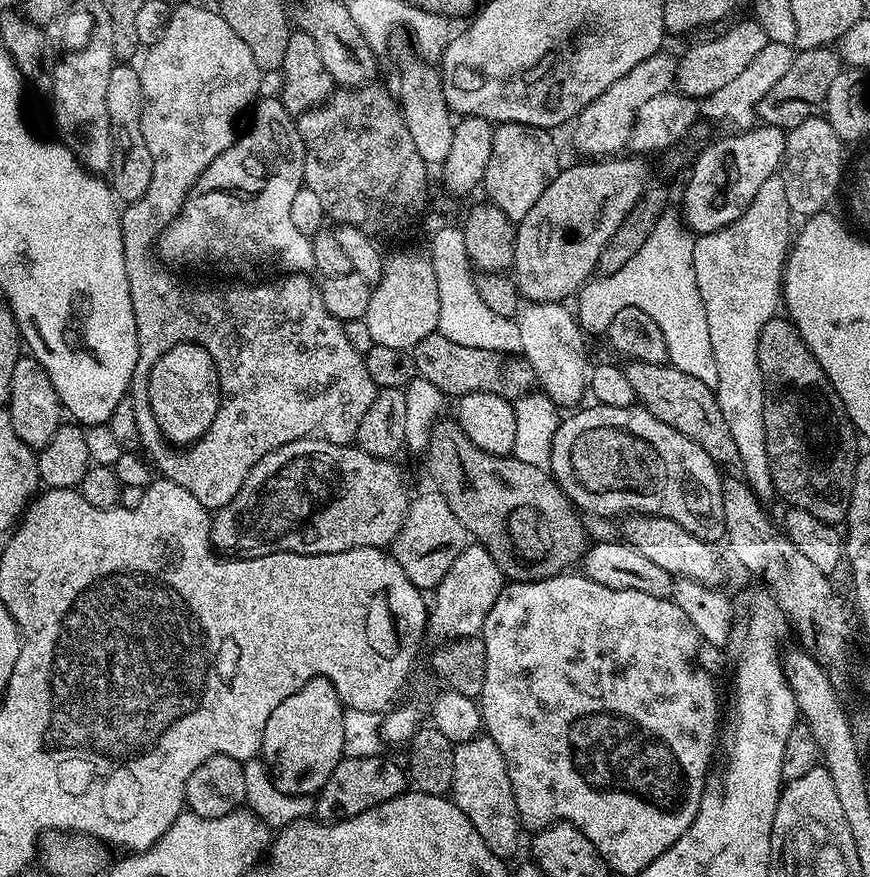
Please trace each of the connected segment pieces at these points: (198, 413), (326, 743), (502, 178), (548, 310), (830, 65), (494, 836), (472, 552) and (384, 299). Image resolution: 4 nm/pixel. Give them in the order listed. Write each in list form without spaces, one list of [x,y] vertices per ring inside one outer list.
[[[194,342],[171,347],[151,368],[148,397],[165,441],[174,446],[195,444],[211,431],[220,405],[220,379],[209,352]]]
[[[315,676],[302,690],[294,690],[286,702],[282,702],[274,709],[274,714],[266,722],[266,730],[262,734],[262,760],[267,765],[268,775],[274,787],[284,795],[313,796],[334,774],[334,766],[343,760],[344,743],[342,742],[342,718],[344,717],[344,703],[338,698],[338,690],[321,676]]]
[[[496,124],[494,127],[494,138],[492,139],[492,149],[490,150],[490,162],[486,166],[482,192],[485,192],[487,199],[502,214],[506,214],[513,222],[519,222],[530,214],[534,207],[534,202],[542,198],[542,190],[550,186],[550,182],[560,173],[562,161],[560,161],[560,152],[556,149],[556,140],[551,131],[538,126],[526,126],[525,124]]]
[[[560,302],[529,303],[519,313],[518,323],[521,330],[521,353],[534,370],[537,385],[557,409],[572,410],[581,403],[579,400],[586,396],[590,363],[588,364],[588,352],[584,349],[585,333],[576,323],[575,315],[569,309],[567,312],[564,307]]]
[[[835,47],[806,48],[795,53],[790,70],[758,102],[756,115],[760,124],[769,124],[785,130],[806,122],[806,118],[821,115],[826,94],[834,78],[842,71],[842,61]]]
[[[487,734],[456,745],[450,798],[456,803],[458,810],[462,810],[462,814],[466,814],[470,822],[474,822],[474,830],[478,830],[482,842],[490,846],[495,856],[509,858],[519,850],[522,825],[518,806],[514,802],[506,758],[502,758],[502,750],[498,750],[498,746]]]
[[[472,542],[465,548],[458,558],[454,558],[454,566],[446,570],[446,578],[436,585],[434,595],[430,600],[430,615],[427,631],[432,632],[440,642],[462,640],[466,636],[475,636],[483,633],[486,614],[498,602],[498,594],[502,594],[506,583],[504,572],[490,558],[490,554],[482,545]]]
[[[396,252],[384,262],[384,273],[372,289],[370,306],[366,306],[363,320],[370,330],[373,344],[378,346],[394,346],[411,350],[422,338],[426,338],[438,329],[438,281],[435,277],[431,255],[420,252]]]

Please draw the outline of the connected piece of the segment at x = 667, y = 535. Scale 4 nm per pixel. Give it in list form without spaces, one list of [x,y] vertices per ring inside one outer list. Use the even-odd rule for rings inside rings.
[[[628,514],[622,520],[622,536],[627,543],[642,550],[642,555],[662,566],[662,570],[672,573],[673,577],[693,580],[705,584],[707,588],[721,587],[720,583],[724,580],[724,564],[716,553],[717,545],[690,534],[690,530],[682,530],[678,522],[670,522],[670,518],[661,516]]]

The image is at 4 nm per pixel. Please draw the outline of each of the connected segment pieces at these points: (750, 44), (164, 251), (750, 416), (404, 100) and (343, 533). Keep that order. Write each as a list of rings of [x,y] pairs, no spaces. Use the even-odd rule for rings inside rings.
[[[755,18],[740,20],[733,28],[726,29],[721,36],[719,33],[713,35],[710,40],[696,42],[684,57],[679,57],[675,87],[680,94],[697,98],[714,94],[716,90],[733,81],[768,42],[766,30],[762,30]]]
[[[275,95],[266,96],[255,101],[250,112],[252,125],[249,126],[248,132],[241,131],[237,135],[236,141],[225,152],[218,154],[218,158],[214,158],[214,162],[210,162],[210,166],[206,166],[206,170],[202,170],[198,182],[190,189],[188,196],[184,199],[182,210],[162,230],[162,234],[157,239],[154,248],[159,259],[165,265],[232,264],[235,260],[241,260],[244,264],[277,264],[278,267],[284,268],[280,270],[288,274],[308,274],[313,271],[314,250],[312,249],[312,241],[309,237],[304,236],[302,230],[298,230],[298,226],[294,226],[293,220],[290,219],[290,205],[294,203],[294,194],[298,194],[298,190],[304,187],[304,147],[302,146],[302,138],[300,137],[300,131],[296,129],[296,120],[292,113],[286,110],[286,106]]]
[[[777,174],[762,182],[758,194],[754,194],[754,202],[750,202],[748,209],[741,212],[730,226],[717,232],[705,232],[694,239],[694,278],[698,282],[698,294],[702,294],[702,306],[706,306],[706,330],[710,330],[714,362],[718,362],[718,386],[714,391],[718,406],[722,406],[726,426],[730,426],[734,446],[738,446],[739,471],[761,502],[773,499],[776,487],[770,474],[770,458],[766,454],[764,379],[758,366],[758,334],[762,334],[762,326],[774,319],[776,307],[779,309],[782,304],[784,265],[794,239],[792,223],[794,217],[786,202],[784,178]]]
[[[420,60],[406,62],[402,66],[396,100],[400,105],[400,113],[410,138],[418,149],[424,162],[430,166],[441,165],[450,152],[453,142],[453,126],[455,124],[453,113],[448,108],[445,94],[441,86],[441,78],[437,69],[431,68]]]
[[[323,438],[295,440],[284,444],[278,450],[263,456],[250,470],[250,474],[246,474],[246,482],[242,482],[242,490],[238,490],[238,494],[234,494],[232,501],[212,516],[212,547],[217,553],[227,554],[232,558],[265,556],[279,552],[293,552],[309,556],[310,554],[338,554],[342,550],[354,550],[355,548],[387,549],[395,540],[398,530],[402,528],[402,522],[406,518],[410,503],[410,495],[408,496],[407,490],[404,489],[404,476],[394,465],[392,460],[379,460],[366,454],[359,446],[336,444],[332,440]]]

